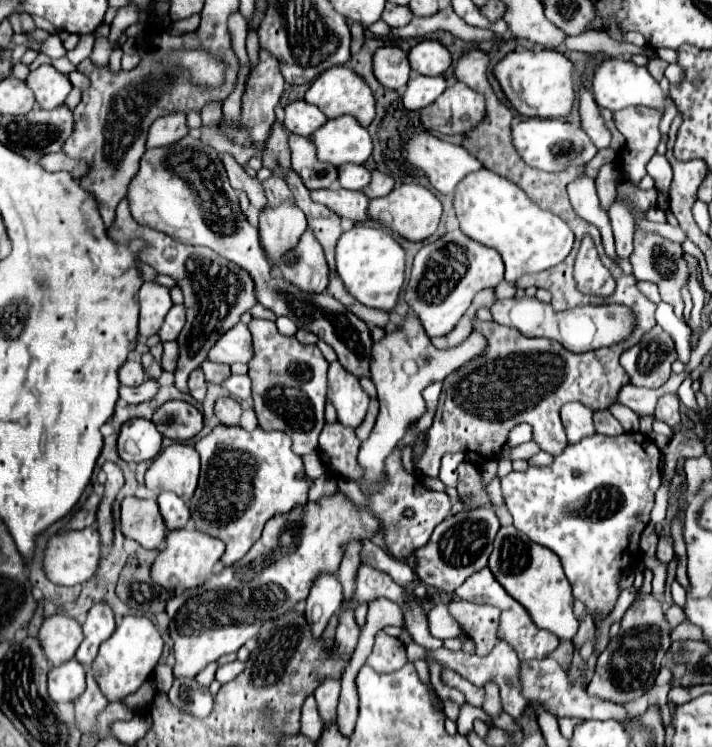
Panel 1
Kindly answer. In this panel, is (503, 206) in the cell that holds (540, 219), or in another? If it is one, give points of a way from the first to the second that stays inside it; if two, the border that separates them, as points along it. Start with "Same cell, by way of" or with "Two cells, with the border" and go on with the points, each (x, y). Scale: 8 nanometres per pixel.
Same cell, by way of (522, 216)

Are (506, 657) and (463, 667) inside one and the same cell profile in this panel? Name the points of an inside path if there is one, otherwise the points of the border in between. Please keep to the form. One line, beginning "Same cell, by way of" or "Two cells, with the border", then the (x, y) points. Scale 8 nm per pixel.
Same cell, by way of (487, 670)

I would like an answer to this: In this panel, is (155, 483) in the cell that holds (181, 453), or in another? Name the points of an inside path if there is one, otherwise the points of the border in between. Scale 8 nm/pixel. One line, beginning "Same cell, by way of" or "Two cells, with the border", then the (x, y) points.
Same cell, by way of (179, 456)

